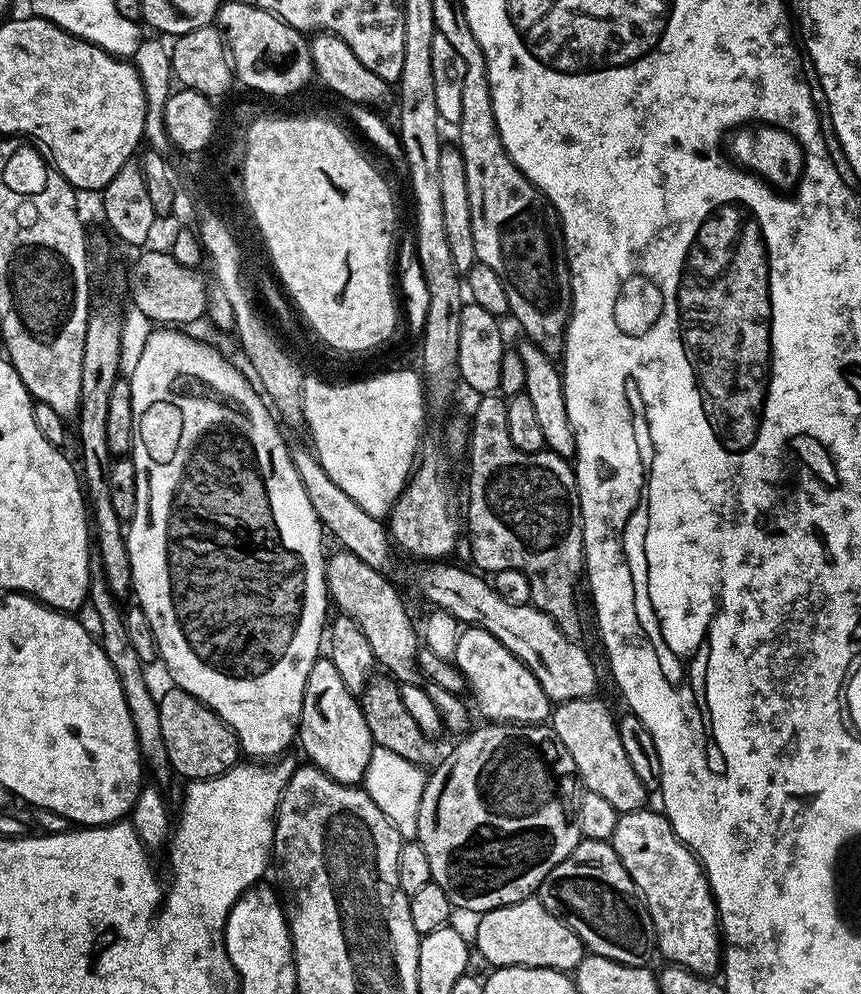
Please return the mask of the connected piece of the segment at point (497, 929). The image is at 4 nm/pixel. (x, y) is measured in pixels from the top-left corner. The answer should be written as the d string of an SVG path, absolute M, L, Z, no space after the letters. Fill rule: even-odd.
M530 895L526 897L525 900L518 902L517 904L502 906L501 908L495 908L494 910L483 913L483 915L481 915L477 920L480 921L476 924L476 944L474 940L475 951L477 948L477 950L480 951L490 963L492 963L492 966L495 966L496 968L535 968L537 966L547 966L550 968L557 968L560 972L571 973L575 968L577 968L580 961L583 960L586 955L585 946L578 938L578 934L574 934L574 930L570 930L570 926L566 921L560 919L560 917L555 916L554 914L550 914L550 910L546 910L546 906L542 906L542 902L535 895Z

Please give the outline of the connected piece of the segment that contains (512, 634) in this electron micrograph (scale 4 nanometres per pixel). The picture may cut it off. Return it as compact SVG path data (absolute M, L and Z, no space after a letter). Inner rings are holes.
M452 562L422 566L416 576L416 588L432 603L430 605L448 612L461 625L484 628L494 634L494 638L498 638L498 642L502 642L502 646L506 646L506 650L515 654L532 671L534 678L538 678L549 701L597 695L596 664L580 640L566 638L566 634L558 630L554 618L538 610L535 604L514 606L496 593L495 587L489 581L487 584L484 581L487 579L471 567L459 568L448 563Z

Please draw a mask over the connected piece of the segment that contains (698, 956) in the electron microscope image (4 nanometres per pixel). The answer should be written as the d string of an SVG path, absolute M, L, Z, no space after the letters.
M659 811L621 812L616 817L614 834L611 838L612 849L618 854L622 866L636 883L642 899L656 928L656 948L665 956L669 965L685 968L699 976L715 977L722 968L722 933L720 913L716 911L716 899L708 885L708 879L700 861L690 849L674 834L668 817Z

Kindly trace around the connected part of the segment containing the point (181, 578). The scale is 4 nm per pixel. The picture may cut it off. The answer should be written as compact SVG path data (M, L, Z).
M160 326L152 331L156 332L145 338L136 356L132 376L127 377L130 394L134 398L134 442L130 458L138 478L134 518L126 528L135 603L146 614L146 618L150 618L156 651L162 664L164 660L165 670L172 675L171 683L217 712L234 730L240 742L240 751L245 757L276 758L287 753L284 751L297 739L306 678L314 662L322 656L320 639L323 636L325 639L330 609L325 580L324 526L318 514L314 514L314 506L310 506L310 498L306 494L306 486L302 486L302 478L298 478L298 470L294 470L292 448L280 433L281 425L270 411L265 397L254 387L253 381L247 375L244 377L218 349L211 348L211 343L195 340L187 331L172 326Z

